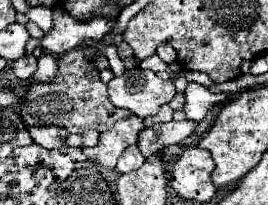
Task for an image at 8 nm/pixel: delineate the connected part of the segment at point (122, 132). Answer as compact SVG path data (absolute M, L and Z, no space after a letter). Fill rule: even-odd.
M129 115L123 121L117 121L109 131L101 133L99 143L93 149L85 149L89 157L93 157L105 169L113 169L117 165L119 155L127 149L127 145L135 145L139 133L145 129L143 119L137 115Z

